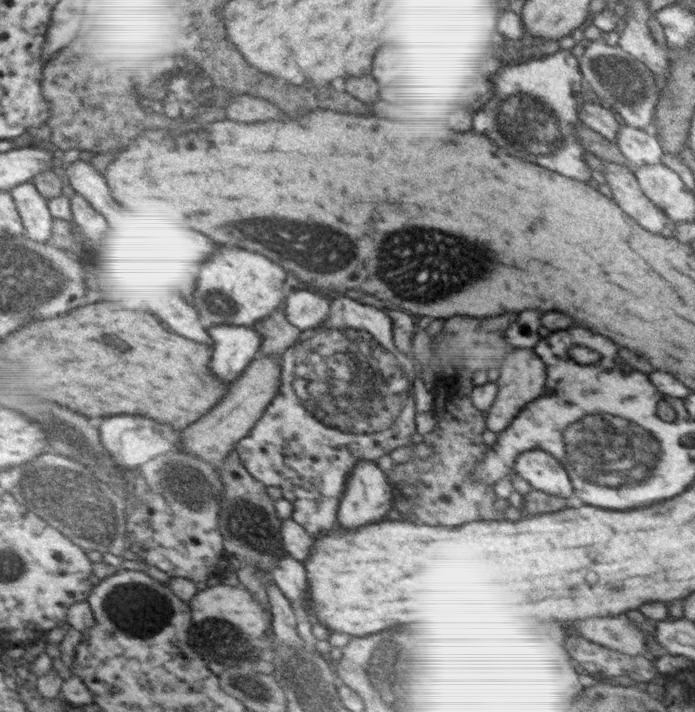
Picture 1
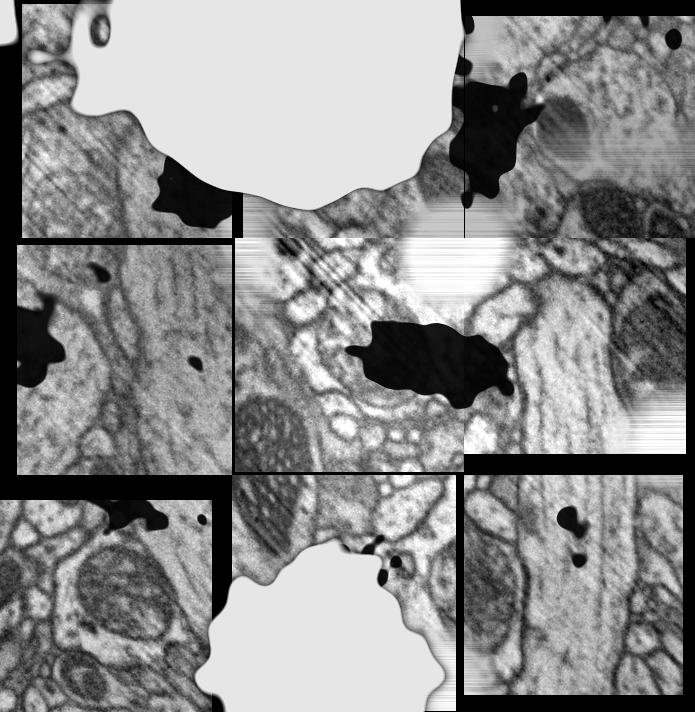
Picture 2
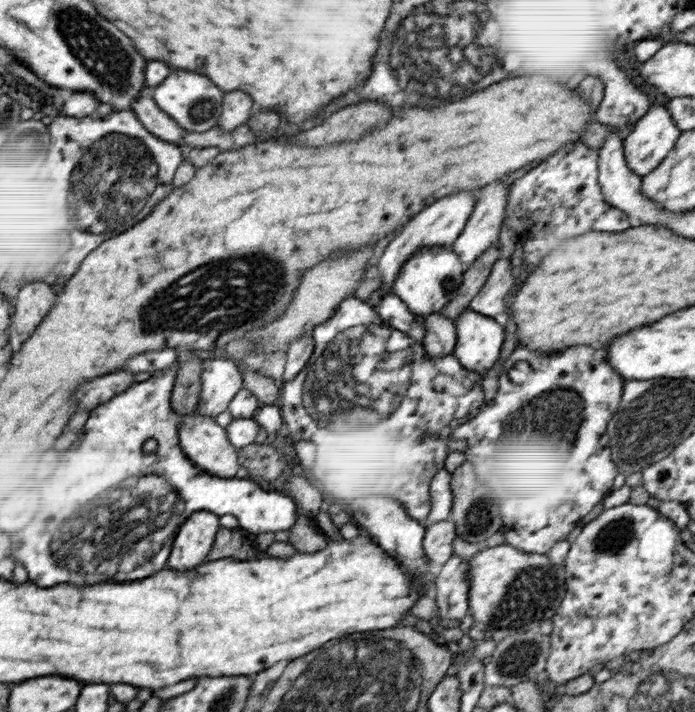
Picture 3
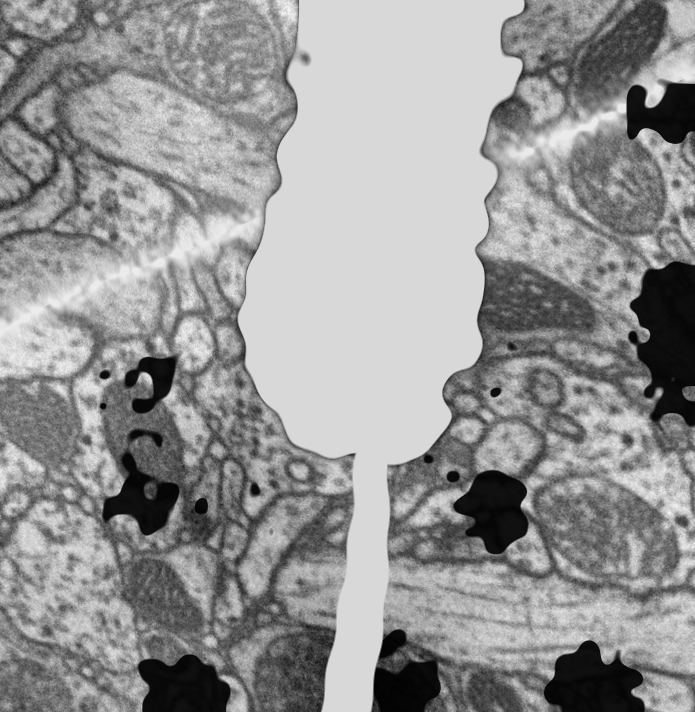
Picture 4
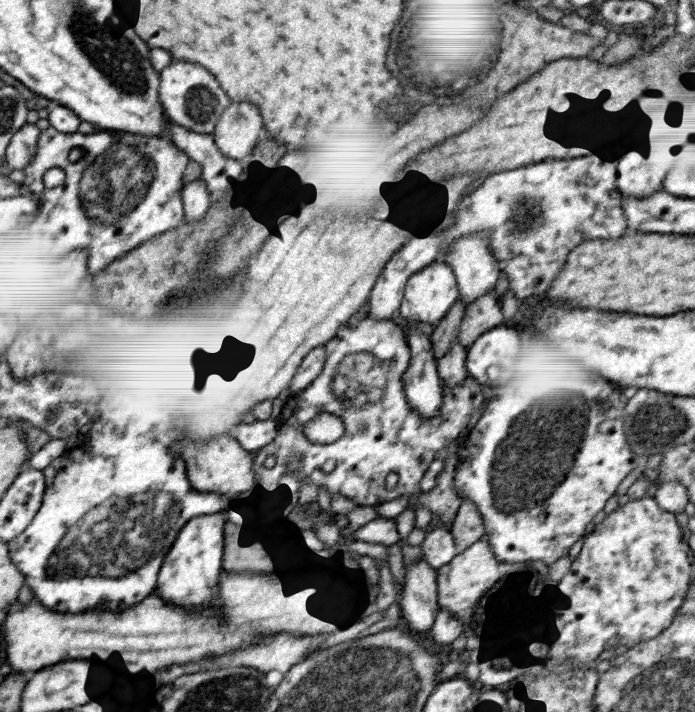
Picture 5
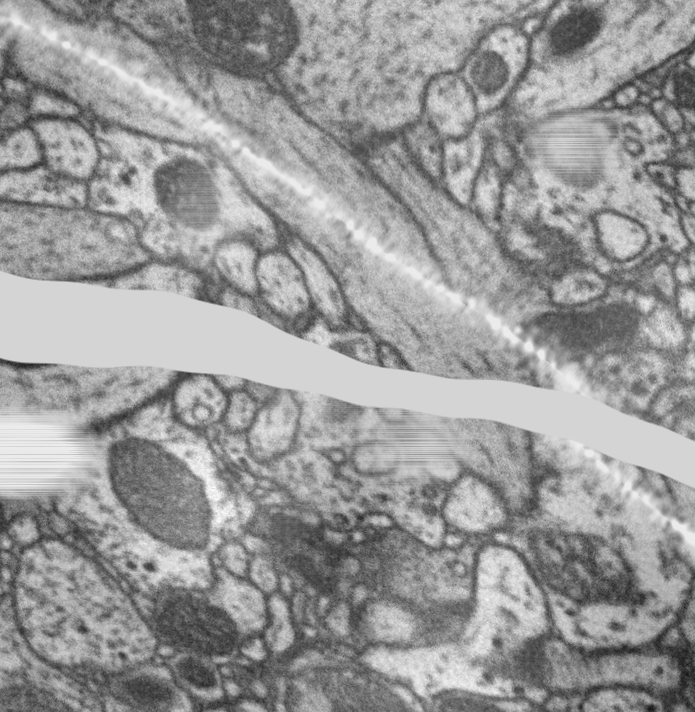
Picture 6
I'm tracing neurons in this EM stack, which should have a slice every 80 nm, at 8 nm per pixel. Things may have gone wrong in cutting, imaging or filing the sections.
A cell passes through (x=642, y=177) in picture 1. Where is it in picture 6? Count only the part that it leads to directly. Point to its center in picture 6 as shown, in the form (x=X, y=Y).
(x=691, y=302)

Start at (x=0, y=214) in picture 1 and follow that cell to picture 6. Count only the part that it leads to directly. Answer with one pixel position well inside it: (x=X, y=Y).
(x=72, y=151)

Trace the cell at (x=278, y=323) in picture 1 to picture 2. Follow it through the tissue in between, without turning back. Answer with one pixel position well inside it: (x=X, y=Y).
(x=330, y=270)

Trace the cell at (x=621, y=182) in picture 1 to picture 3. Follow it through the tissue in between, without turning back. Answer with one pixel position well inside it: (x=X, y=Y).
(x=32, y=301)

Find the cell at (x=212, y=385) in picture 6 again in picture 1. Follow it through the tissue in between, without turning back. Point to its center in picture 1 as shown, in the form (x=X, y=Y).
(x=237, y=346)

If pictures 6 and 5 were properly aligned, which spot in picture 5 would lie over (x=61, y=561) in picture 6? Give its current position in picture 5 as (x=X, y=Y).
(x=636, y=525)

